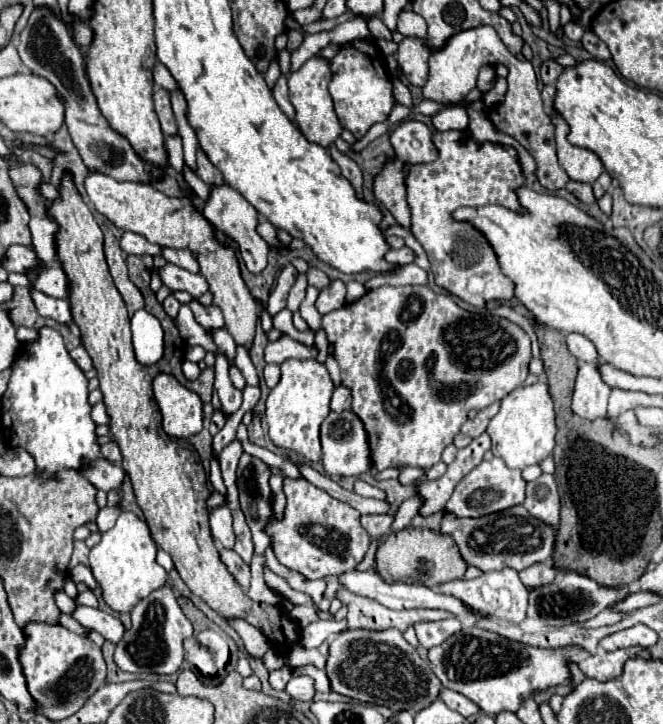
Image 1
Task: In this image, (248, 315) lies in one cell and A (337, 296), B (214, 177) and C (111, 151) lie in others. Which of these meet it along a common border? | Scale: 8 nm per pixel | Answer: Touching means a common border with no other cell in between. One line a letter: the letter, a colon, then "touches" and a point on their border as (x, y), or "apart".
A: apart
B: apart
C: touches (117, 179)

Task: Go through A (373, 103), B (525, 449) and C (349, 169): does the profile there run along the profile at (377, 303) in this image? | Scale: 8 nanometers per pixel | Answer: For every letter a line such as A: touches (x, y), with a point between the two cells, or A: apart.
A: apart
B: touches (511, 391)
C: apart

